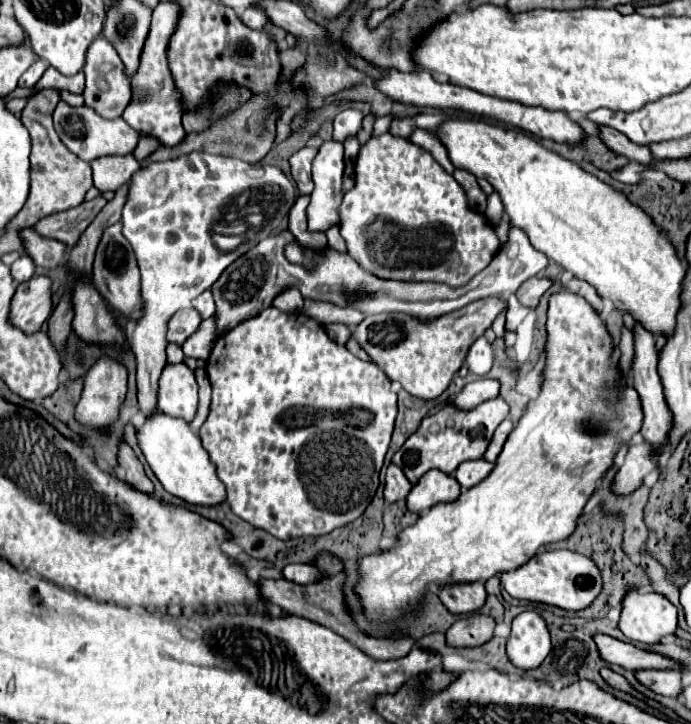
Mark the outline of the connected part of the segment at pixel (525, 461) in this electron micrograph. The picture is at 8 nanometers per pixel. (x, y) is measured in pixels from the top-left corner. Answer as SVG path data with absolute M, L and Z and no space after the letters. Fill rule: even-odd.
M564 289L552 293L548 303L546 369L538 399L528 403L526 413L504 443L494 471L482 483L462 491L454 503L440 503L420 513L418 521L398 535L396 547L358 559L360 579L354 591L360 597L366 617L378 623L394 623L416 611L430 587L440 589L474 581L486 583L504 571L522 567L526 559L536 555L538 547L566 539L576 529L576 521L594 493L596 481L612 467L620 445L628 445L640 427L642 409L638 393L632 387L622 389L620 371L612 367L612 339L604 321L584 297ZM584 421L600 423L604 433L588 435L582 427Z

